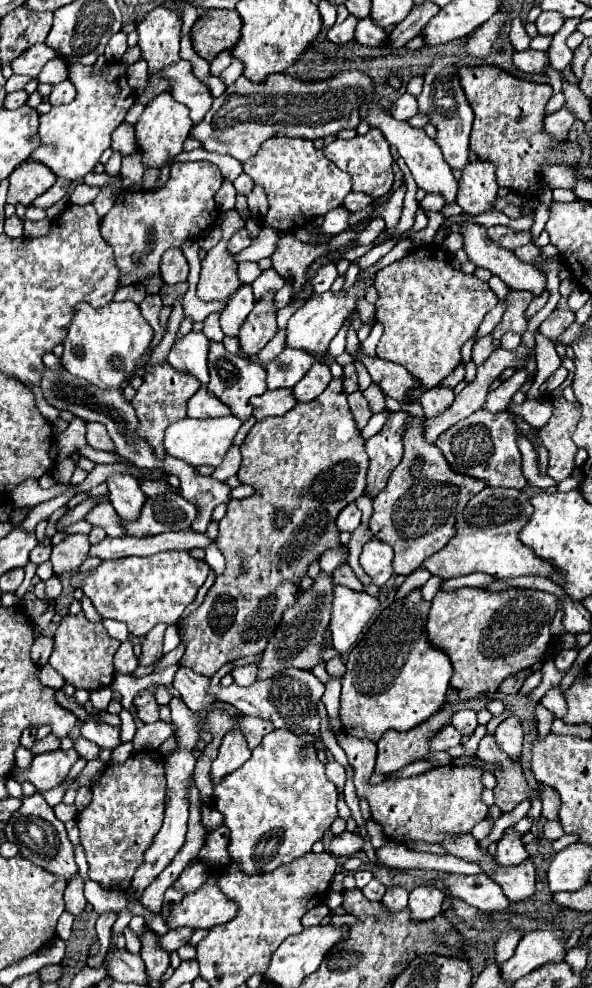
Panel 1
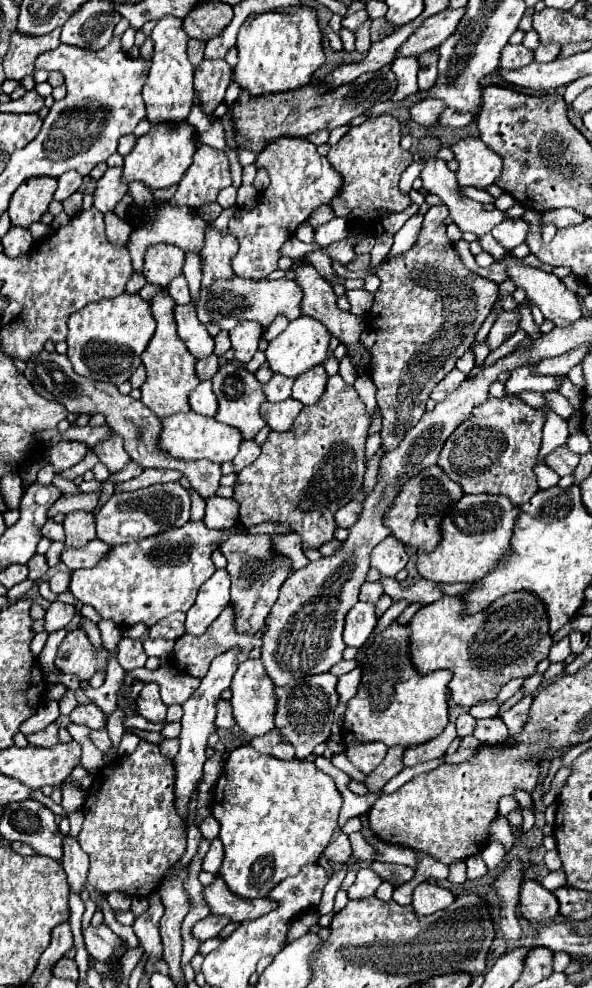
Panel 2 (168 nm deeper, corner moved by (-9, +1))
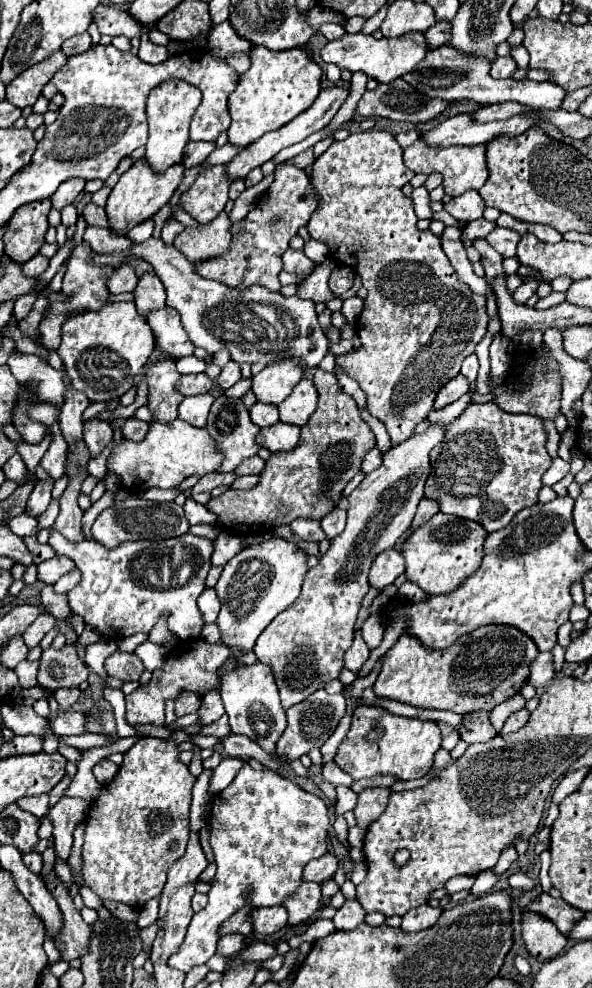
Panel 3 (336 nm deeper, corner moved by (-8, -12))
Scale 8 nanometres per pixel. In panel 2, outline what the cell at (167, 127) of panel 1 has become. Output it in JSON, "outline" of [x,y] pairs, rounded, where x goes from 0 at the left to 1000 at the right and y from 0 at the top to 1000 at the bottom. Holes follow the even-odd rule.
{"outline":[[[319,124],[299,127],[299,131],[285,131],[279,127],[262,127],[248,137],[231,141],[225,153],[211,159],[204,181],[215,187],[225,183],[238,183],[255,193],[299,187],[306,183],[306,179],[313,177],[316,169],[323,167],[329,153],[333,153],[329,133]]]}

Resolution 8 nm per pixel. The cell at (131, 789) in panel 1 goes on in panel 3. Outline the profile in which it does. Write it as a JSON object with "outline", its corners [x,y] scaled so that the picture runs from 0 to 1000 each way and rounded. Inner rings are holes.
{"outline":[[[236,747],[213,763],[189,791],[176,794],[169,806],[152,814],[145,826],[145,846],[139,856],[142,893],[172,911],[196,911],[223,919],[240,919],[250,911],[270,905],[280,893],[284,879],[304,870],[318,852],[318,820],[331,785],[301,769],[301,757],[270,747]]]}

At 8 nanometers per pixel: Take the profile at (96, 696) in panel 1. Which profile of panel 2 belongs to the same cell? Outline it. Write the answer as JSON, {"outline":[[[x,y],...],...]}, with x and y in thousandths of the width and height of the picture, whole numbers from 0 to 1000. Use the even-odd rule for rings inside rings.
{"outline":[[[147,712],[147,714],[130,714],[120,724],[117,724],[120,732],[133,732],[133,734],[147,734],[150,738],[174,738],[177,736],[177,724],[174,720],[157,714],[157,712]]]}

